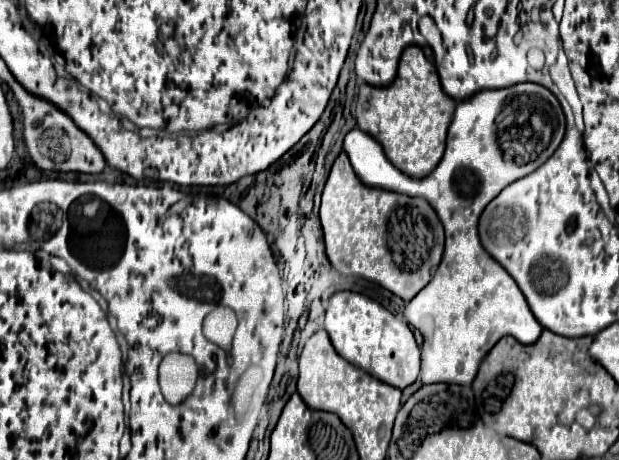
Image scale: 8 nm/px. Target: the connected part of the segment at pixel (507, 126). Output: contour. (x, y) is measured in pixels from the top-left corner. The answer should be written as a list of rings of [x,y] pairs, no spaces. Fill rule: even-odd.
[[[519,83],[507,89],[493,89],[493,91],[479,91],[473,97],[461,101],[455,109],[455,117],[448,129],[445,155],[441,163],[423,179],[413,179],[397,171],[385,157],[381,145],[373,141],[361,129],[353,129],[345,135],[343,151],[349,155],[349,161],[361,179],[363,185],[381,187],[385,191],[403,193],[409,197],[423,197],[433,205],[437,211],[443,227],[445,227],[445,253],[439,269],[435,271],[433,279],[405,305],[405,319],[417,331],[421,331],[425,343],[421,353],[421,381],[423,385],[429,383],[455,383],[455,385],[471,385],[473,377],[477,375],[481,359],[491,351],[491,347],[505,335],[515,337],[517,341],[533,343],[543,327],[533,317],[523,293],[519,291],[513,277],[483,249],[477,233],[479,215],[487,207],[491,199],[495,199],[507,185],[513,181],[533,173],[541,167],[559,147],[565,135],[565,115],[557,101],[557,97],[537,83]]]

